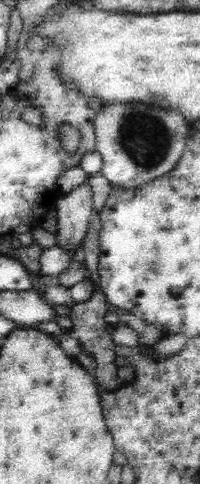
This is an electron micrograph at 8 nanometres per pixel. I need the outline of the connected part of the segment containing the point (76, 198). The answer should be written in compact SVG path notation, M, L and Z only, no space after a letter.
M88 179L70 193L64 194L63 199L56 201L55 245L67 251L70 257L79 244L82 247L83 236L88 230L91 211L93 211L92 202L93 191Z

